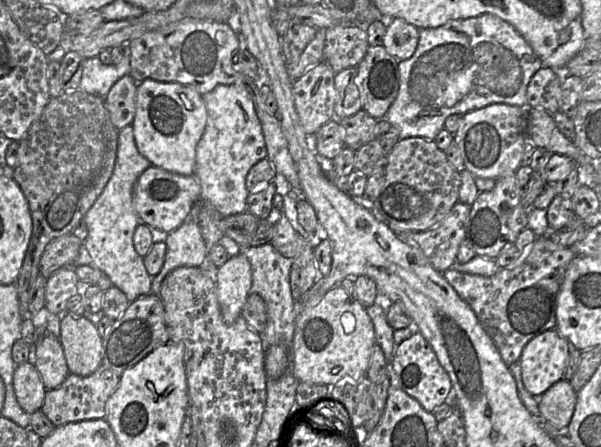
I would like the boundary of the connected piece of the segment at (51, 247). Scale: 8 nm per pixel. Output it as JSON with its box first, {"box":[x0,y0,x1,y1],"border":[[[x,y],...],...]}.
{"box":[40,235,84,277],"border":[[[63,235],[54,239],[45,249],[40,261],[40,274],[50,277],[56,270],[73,265],[84,241],[73,235]]]}

